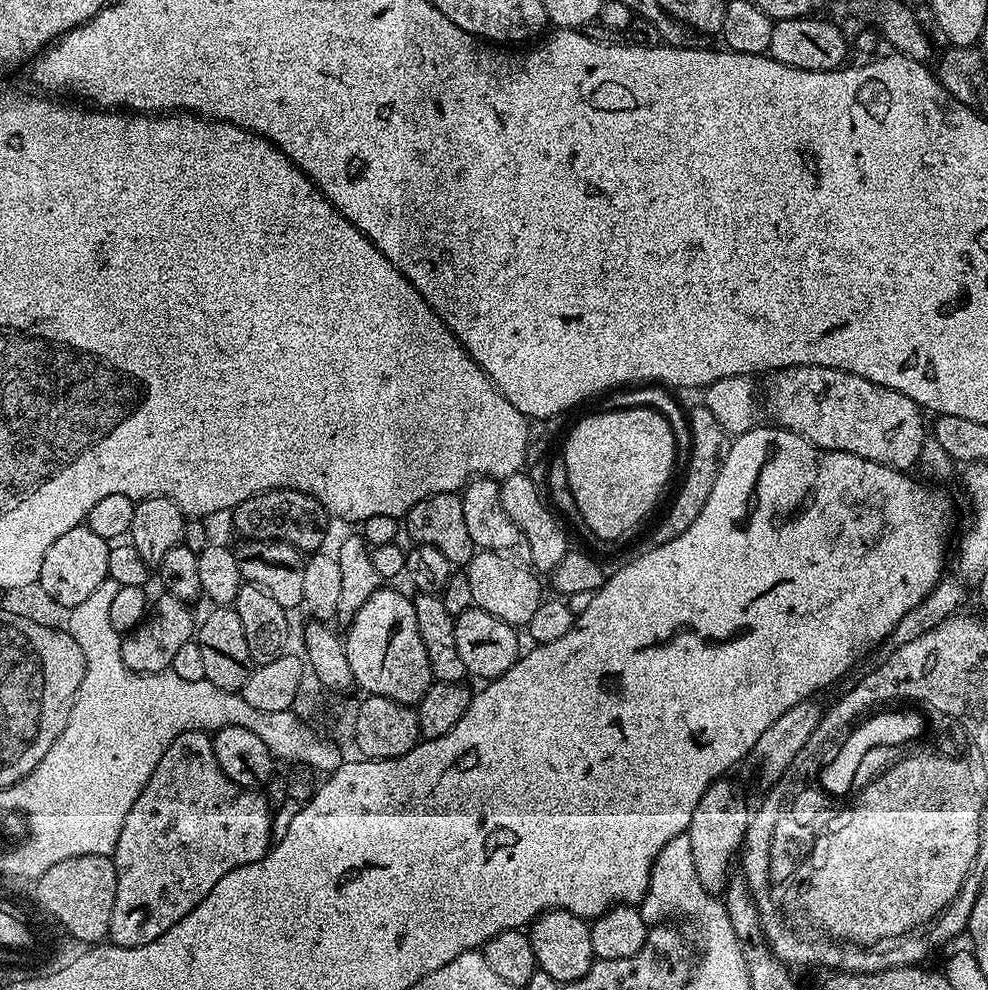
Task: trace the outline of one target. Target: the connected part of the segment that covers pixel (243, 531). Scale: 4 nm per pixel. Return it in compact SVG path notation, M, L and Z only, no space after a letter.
M275 488L246 498L231 509L232 524L244 540L277 540L294 546L302 554L319 552L325 547L330 517L310 494L302 494L293 488Z

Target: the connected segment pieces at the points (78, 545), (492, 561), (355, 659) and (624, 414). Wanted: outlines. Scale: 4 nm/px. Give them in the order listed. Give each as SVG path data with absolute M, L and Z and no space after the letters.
M87 526L66 530L66 534L62 534L62 538L58 538L50 550L46 550L39 584L55 602L67 610L74 608L108 578L108 550L108 541L98 538L98 534L94 534L94 530Z
M480 550L473 555L471 562L466 566L466 575L470 582L473 605L486 610L486 614L494 614L494 618L502 622L513 626L527 626L534 610L538 610L542 599L541 577L521 561L503 556L500 552Z
M381 586L354 614L354 618L347 621L348 636L343 637L346 650L346 662L350 662L353 681L361 684L363 690L370 696L385 696L399 704L415 706L420 703L426 690L433 684L432 671L430 670L430 658L426 658L426 646L422 646L422 638L418 634L418 618L414 618L413 597L403 596L400 592L388 586Z
M634 407L634 408L613 408L611 410L603 410L604 412L596 412L593 416L584 416L572 428L572 433L568 436L568 441L564 444L562 455L566 462L566 470L570 478L570 490L572 497L576 503L576 511L579 519L584 519L584 524L597 536L600 540L616 540L619 536L624 536L631 530L635 524L640 524L652 512L652 507L660 500L660 495L664 492L664 487L668 484L668 479L672 476L672 470L676 465L676 440L672 433L670 422L662 413L651 407Z

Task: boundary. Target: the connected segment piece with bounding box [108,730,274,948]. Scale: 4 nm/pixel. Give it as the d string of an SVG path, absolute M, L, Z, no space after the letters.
M203 731L178 734L166 754L162 754L158 766L154 766L154 774L150 774L150 782L146 782L142 794L138 794L134 806L130 806L130 814L126 814L126 822L122 822L122 834L118 834L114 853L117 897L108 932L111 943L137 948L154 942L154 938L166 934L170 926L193 912L198 902L214 890L218 878L238 866L261 860L274 840L271 810L267 795L251 788L238 788L222 774Z

